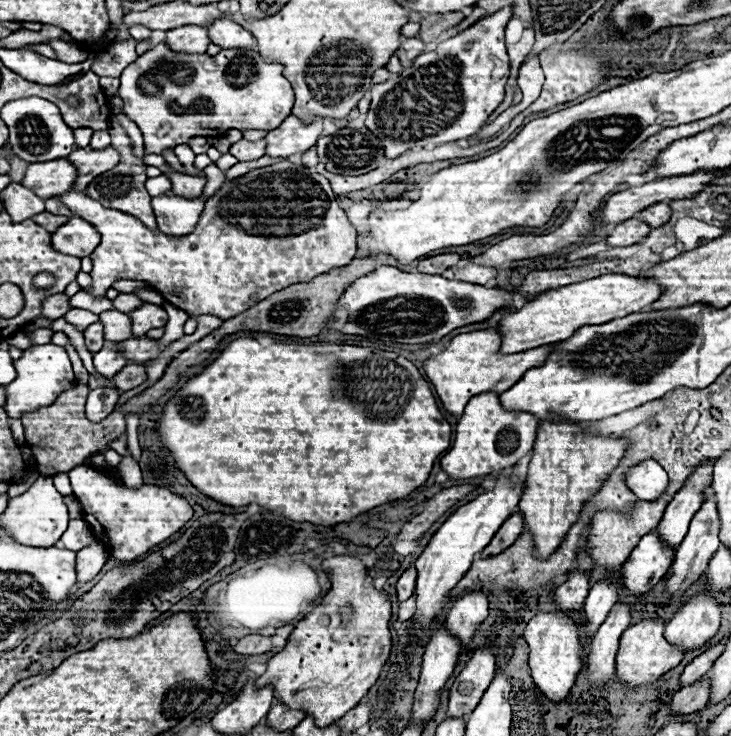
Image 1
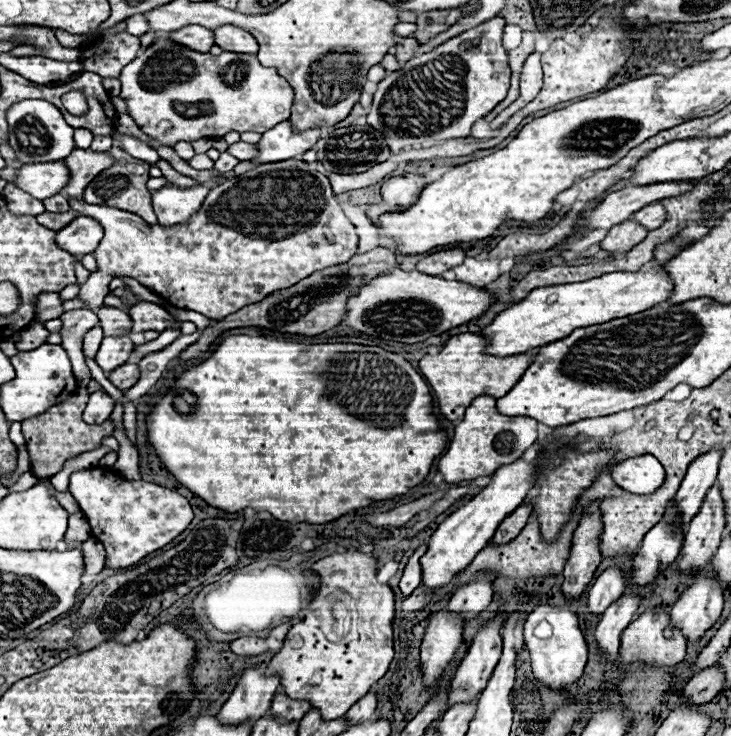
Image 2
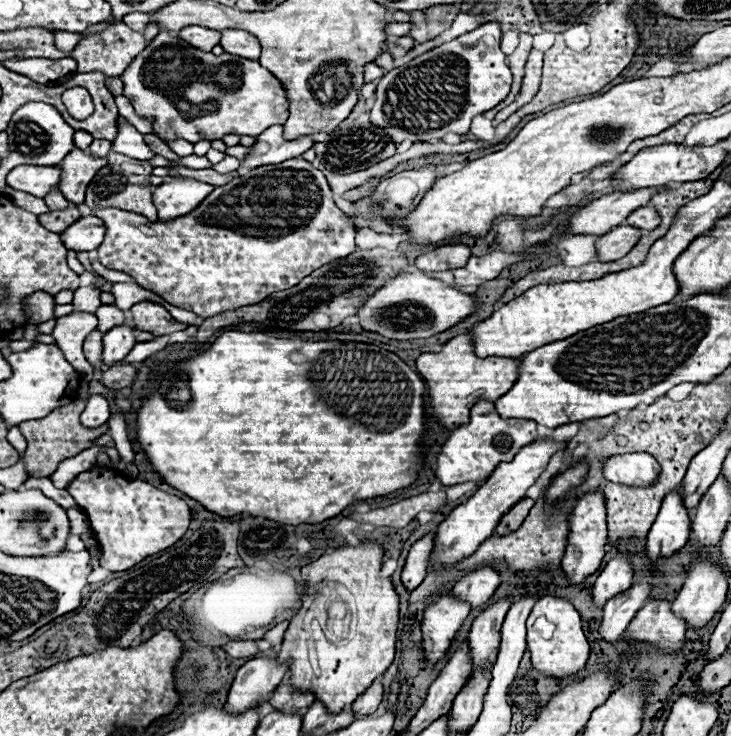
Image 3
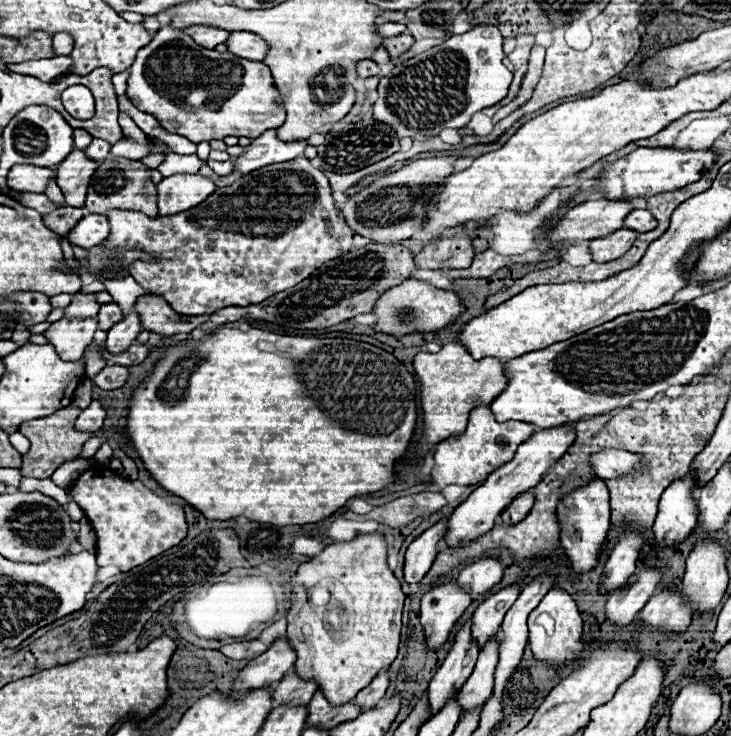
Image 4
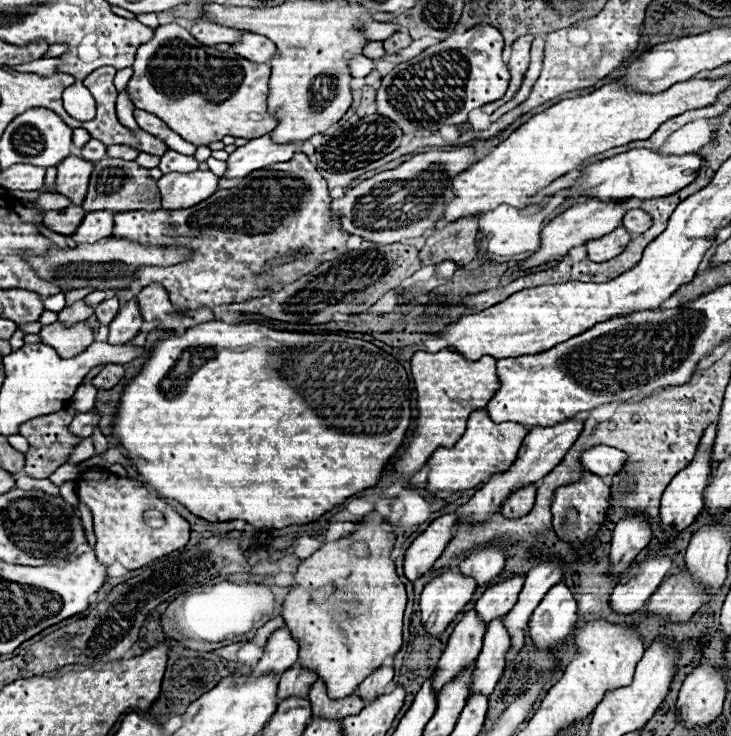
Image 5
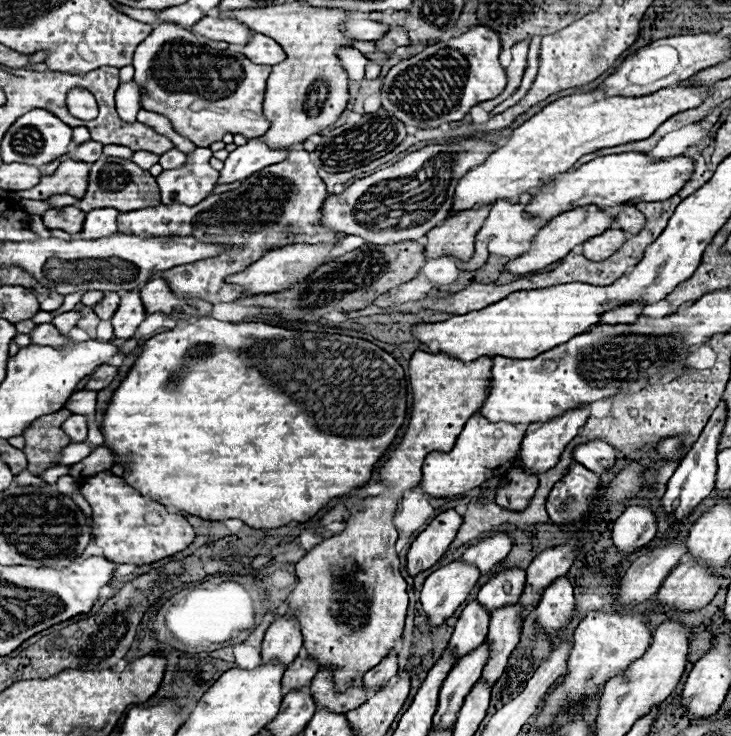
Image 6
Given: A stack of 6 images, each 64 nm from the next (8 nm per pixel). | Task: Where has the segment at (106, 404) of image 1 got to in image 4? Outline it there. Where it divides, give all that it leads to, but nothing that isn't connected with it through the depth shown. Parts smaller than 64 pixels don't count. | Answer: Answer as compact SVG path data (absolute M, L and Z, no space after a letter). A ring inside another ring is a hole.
M94 400L88 408L84 408L84 410L82 410L82 414L78 416L78 420L76 420L74 428L76 428L78 432L96 432L96 430L100 430L100 428L102 428L104 418L106 418L104 408L100 406L100 402L98 402L98 400Z

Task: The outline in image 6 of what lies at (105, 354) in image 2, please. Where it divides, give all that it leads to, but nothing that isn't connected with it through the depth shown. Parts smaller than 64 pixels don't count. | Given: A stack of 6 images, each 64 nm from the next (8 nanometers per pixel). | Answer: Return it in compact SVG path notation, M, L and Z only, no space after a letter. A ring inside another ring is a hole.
M140 290L124 292L120 306L112 316L116 338L122 338L122 340L132 338L144 318L146 318L146 310L140 300Z

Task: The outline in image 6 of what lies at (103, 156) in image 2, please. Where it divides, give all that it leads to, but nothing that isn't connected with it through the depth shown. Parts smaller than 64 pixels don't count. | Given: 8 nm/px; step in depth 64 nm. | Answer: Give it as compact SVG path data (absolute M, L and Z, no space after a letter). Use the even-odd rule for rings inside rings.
M64 160L56 168L54 174L42 176L40 182L30 188L15 192L20 198L30 200L48 200L52 194L70 194L76 198L82 198L86 192L88 180L88 164L78 160Z

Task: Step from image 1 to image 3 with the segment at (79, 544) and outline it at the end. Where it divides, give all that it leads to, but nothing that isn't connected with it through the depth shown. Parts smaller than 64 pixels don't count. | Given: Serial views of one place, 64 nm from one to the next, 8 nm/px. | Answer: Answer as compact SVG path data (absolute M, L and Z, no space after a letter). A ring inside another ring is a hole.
M72 506L68 510L68 518L70 518L70 532L72 534L82 534L82 532L88 532L88 520L84 516L84 512L78 508L78 506Z

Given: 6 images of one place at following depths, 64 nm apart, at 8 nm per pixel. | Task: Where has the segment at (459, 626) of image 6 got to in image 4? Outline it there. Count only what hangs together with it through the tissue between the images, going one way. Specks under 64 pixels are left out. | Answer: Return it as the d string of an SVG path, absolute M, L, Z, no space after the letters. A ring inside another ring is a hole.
M468 620L456 632L450 652L446 654L442 666L430 680L428 700L430 700L432 714L440 710L440 704L444 704L444 700L448 700L448 696L452 696L452 692L456 692L456 688L464 684L464 680L468 680L468 676L474 670L478 652L480 648L472 638L472 620Z

